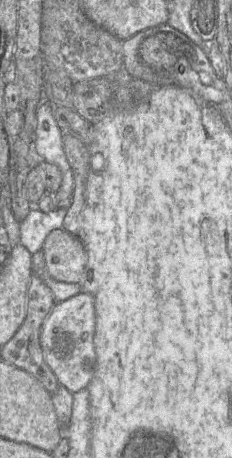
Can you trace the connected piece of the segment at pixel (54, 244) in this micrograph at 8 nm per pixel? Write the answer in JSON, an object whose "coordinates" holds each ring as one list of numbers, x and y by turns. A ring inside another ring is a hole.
{"coordinates":[[63,228,52,230,46,237,42,251,48,274,56,281,78,283,83,285,86,280,87,252,82,240]]}

